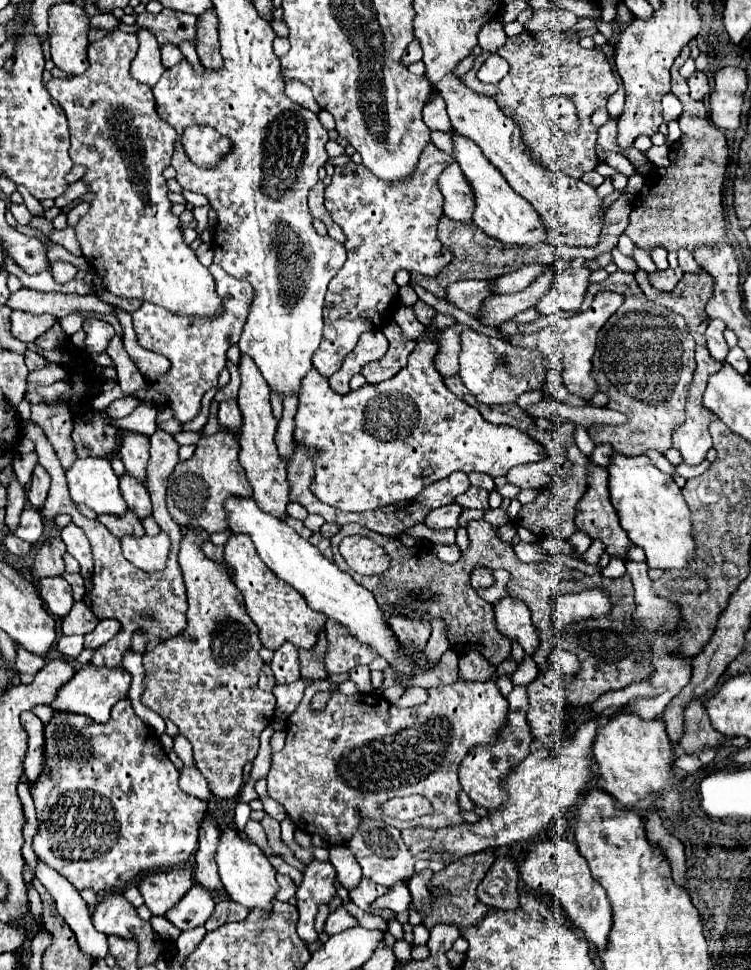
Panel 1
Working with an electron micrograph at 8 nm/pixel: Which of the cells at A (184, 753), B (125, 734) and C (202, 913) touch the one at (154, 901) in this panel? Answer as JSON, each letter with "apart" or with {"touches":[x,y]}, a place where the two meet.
{"A":"apart","B":{"touches":[160,870]},"C":{"touches":[180,899]}}

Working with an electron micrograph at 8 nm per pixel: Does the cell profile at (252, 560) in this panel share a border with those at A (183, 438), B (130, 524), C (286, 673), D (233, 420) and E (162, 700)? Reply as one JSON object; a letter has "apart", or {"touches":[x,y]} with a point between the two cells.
{"A":"apart","B":"apart","C":{"touches":[288,641]},"D":"apart","E":{"touches":[243,603]}}

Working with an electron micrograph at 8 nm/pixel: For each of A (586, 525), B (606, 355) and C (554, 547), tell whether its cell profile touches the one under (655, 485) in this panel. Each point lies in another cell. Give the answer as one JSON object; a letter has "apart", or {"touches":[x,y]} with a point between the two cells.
{"A":{"touches":[615,509]},"B":{"touches":[628,455]},"C":"apart"}

